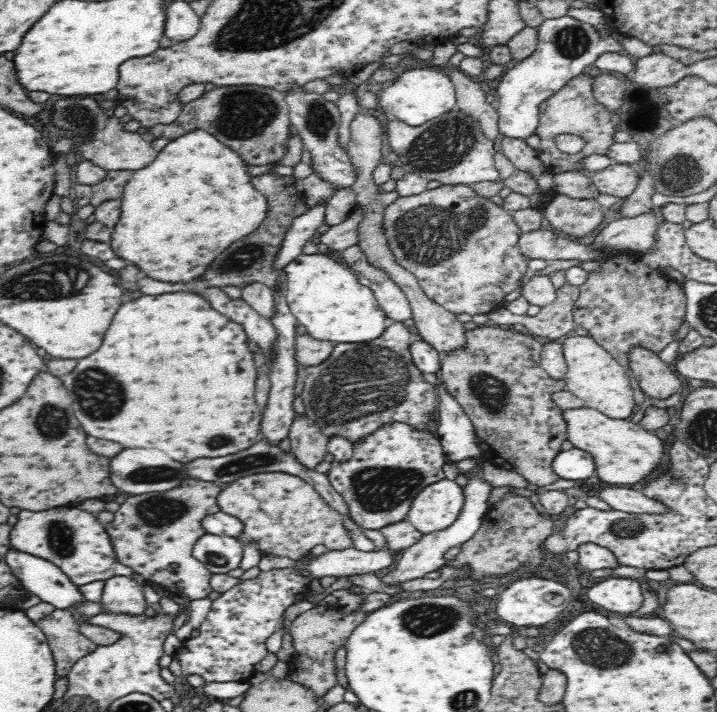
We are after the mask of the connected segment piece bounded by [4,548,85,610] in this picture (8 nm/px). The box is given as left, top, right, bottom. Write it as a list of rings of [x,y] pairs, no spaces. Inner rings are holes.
[[[14,548],[4,554],[4,560],[33,598],[47,601],[56,609],[73,610],[72,606],[84,602],[77,584],[53,562]]]

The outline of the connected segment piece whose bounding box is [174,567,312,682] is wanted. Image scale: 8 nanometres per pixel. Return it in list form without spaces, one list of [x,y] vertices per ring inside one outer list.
[[[297,568],[272,569],[262,571],[252,579],[240,581],[231,590],[225,591],[212,601],[209,613],[199,627],[199,636],[185,639],[174,656],[180,662],[182,676],[198,674],[207,682],[246,682],[255,673],[254,665],[266,658],[265,642],[272,636],[284,619],[285,610],[306,597],[310,590],[308,577],[298,575]]]

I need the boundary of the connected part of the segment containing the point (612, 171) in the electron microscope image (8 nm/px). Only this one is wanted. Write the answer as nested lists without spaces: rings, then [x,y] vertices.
[[[613,164],[590,175],[596,188],[618,198],[626,198],[634,192],[639,177],[630,165]]]

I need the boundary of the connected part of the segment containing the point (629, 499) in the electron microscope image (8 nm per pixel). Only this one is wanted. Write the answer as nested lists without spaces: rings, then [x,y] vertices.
[[[608,486],[608,488],[602,488],[598,492],[598,498],[620,512],[648,514],[667,513],[669,511],[669,508],[663,502],[648,498],[645,494],[640,494],[638,490],[630,490],[630,488]]]

